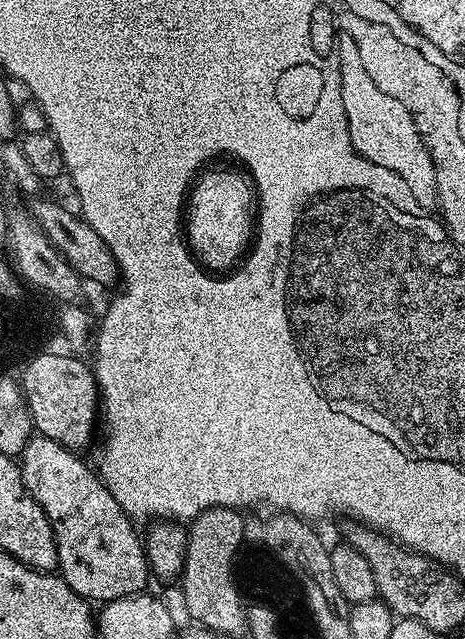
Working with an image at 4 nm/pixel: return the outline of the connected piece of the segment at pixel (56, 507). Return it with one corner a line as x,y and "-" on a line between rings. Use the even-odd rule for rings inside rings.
33,434
20,451
18,463
22,482
26,490
42,506
46,518
52,527
58,550
59,575
63,576
79,596
89,602
107,602
114,599
126,598
136,593
143,593
150,581
148,554
144,550
142,536
136,533
137,525
118,506
114,494
95,471
92,472
79,460
77,453
71,448
64,448
58,442
39,434

